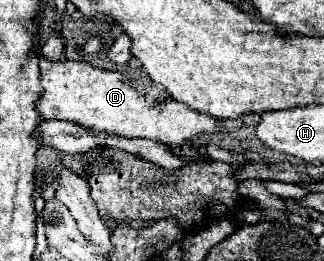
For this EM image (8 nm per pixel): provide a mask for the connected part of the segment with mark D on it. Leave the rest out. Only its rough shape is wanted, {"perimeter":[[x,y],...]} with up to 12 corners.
{"perimeter":[[39,61],[41,119],[181,147],[225,133],[175,99],[151,101],[123,73]]}

